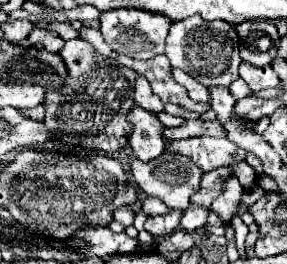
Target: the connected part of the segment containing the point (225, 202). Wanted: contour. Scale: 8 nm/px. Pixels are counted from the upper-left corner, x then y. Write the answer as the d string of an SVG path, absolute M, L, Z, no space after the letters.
M227 177L225 179L225 191L219 195L217 201L211 203L211 211L217 213L225 225L229 225L231 223L231 217L239 209L241 195L243 195L243 187L239 185L237 177Z

